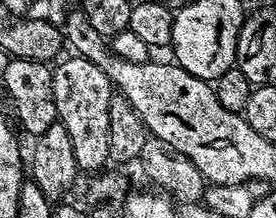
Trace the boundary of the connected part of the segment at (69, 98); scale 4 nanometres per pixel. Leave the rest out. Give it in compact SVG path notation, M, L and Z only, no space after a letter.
M76 53L70 56L70 59L62 58L53 67L51 93L55 93L57 122L61 123L63 129L67 129L68 135L71 136L71 146L75 148L78 172L97 173L110 162L108 120L111 97L115 94L115 88L107 73L99 69L99 65L87 61Z

